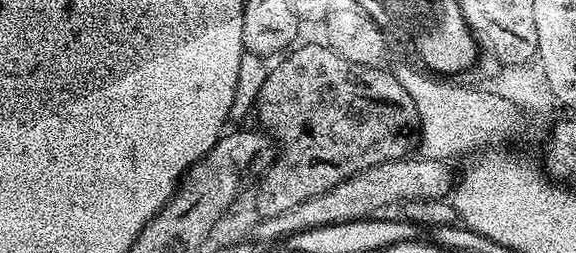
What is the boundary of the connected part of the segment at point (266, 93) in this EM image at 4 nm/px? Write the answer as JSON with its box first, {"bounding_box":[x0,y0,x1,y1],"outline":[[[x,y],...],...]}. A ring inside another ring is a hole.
{"bounding_box":[254,44,420,217],"outline":[[[299,44],[291,48],[281,58],[283,61],[267,72],[264,87],[260,87],[256,118],[263,125],[259,126],[277,144],[268,176],[257,182],[258,194],[254,197],[254,205],[262,217],[284,215],[284,211],[292,211],[292,207],[332,191],[332,187],[344,183],[349,177],[405,157],[413,150],[410,149],[413,145],[415,148],[420,133],[416,103],[412,103],[412,95],[404,91],[398,76],[378,65],[352,63],[347,54],[338,53],[329,44],[321,44]]]}

